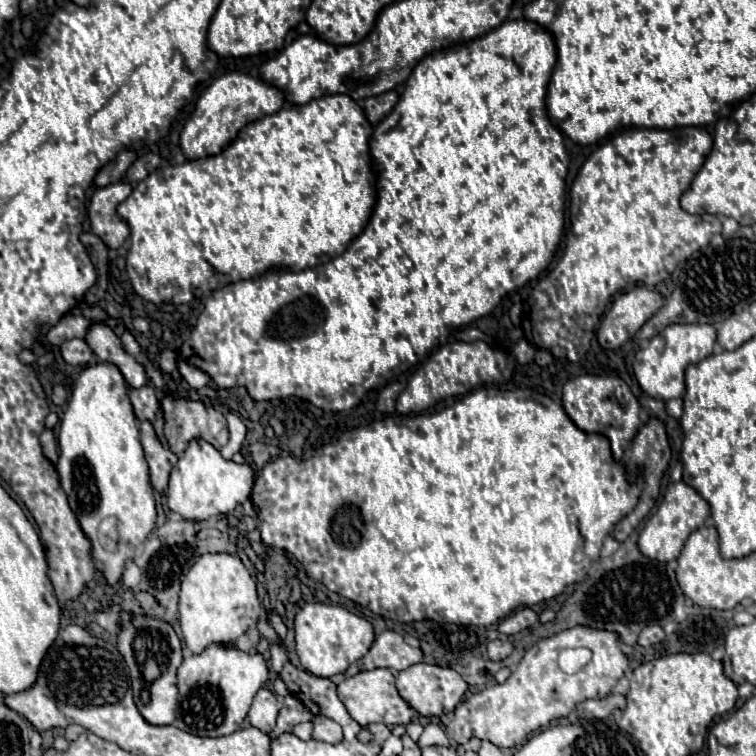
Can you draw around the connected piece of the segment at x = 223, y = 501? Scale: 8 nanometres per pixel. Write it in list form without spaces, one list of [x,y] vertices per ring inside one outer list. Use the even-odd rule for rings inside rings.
[[[193,440],[185,454],[179,458],[177,466],[171,470],[167,506],[171,512],[179,514],[183,520],[201,522],[217,514],[231,512],[237,504],[251,496],[253,468],[249,464],[235,464],[225,460],[219,450],[215,450],[205,440]]]

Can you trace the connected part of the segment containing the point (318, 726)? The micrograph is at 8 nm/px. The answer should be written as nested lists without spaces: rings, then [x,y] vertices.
[[[317,716],[313,720],[313,738],[327,742],[327,744],[339,744],[343,740],[343,730],[339,728],[337,722],[333,722],[331,718],[325,716]]]

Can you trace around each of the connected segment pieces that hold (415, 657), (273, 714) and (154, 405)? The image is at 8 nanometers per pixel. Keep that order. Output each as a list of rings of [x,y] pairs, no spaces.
[[[381,632],[369,652],[363,656],[361,662],[355,662],[347,668],[345,678],[355,676],[359,670],[373,670],[373,668],[389,668],[389,670],[405,670],[413,664],[421,662],[421,650],[405,644],[403,636],[397,632]]]
[[[261,688],[253,698],[247,718],[249,718],[251,726],[259,728],[261,732],[271,732],[275,728],[275,720],[279,716],[279,710],[281,710],[279,698],[271,690]]]
[[[143,386],[143,388],[131,388],[129,390],[129,398],[135,410],[137,420],[147,420],[147,422],[155,422],[157,414],[161,410],[161,402],[155,394],[155,390],[151,386]]]

